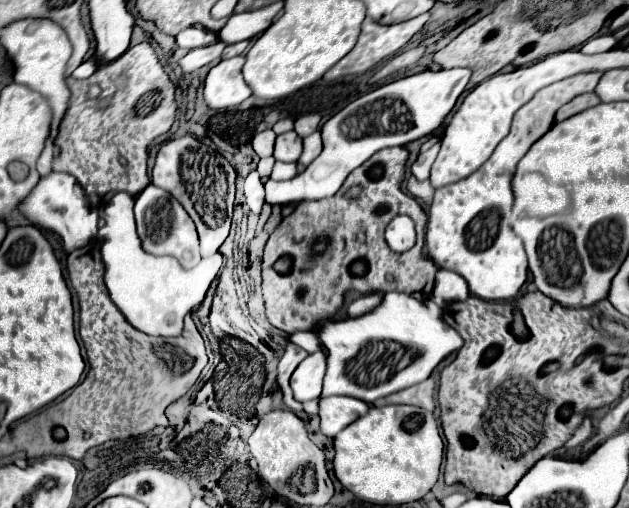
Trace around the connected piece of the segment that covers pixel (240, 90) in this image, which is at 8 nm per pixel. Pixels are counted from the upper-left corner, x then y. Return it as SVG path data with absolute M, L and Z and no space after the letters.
M234 56L216 64L204 82L204 102L216 112L226 112L244 102L252 90L242 78L244 56Z

